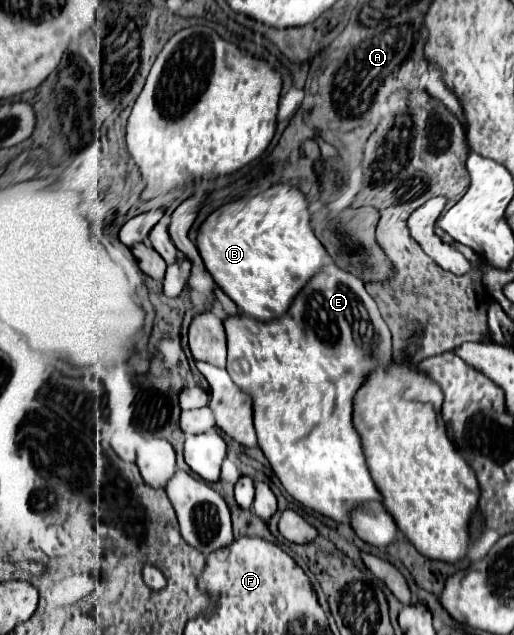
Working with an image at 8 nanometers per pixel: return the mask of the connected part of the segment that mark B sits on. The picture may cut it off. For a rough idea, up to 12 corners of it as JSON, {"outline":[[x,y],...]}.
{"outline":[[274,184],[200,224],[206,270],[274,320],[322,268],[308,200]]}

